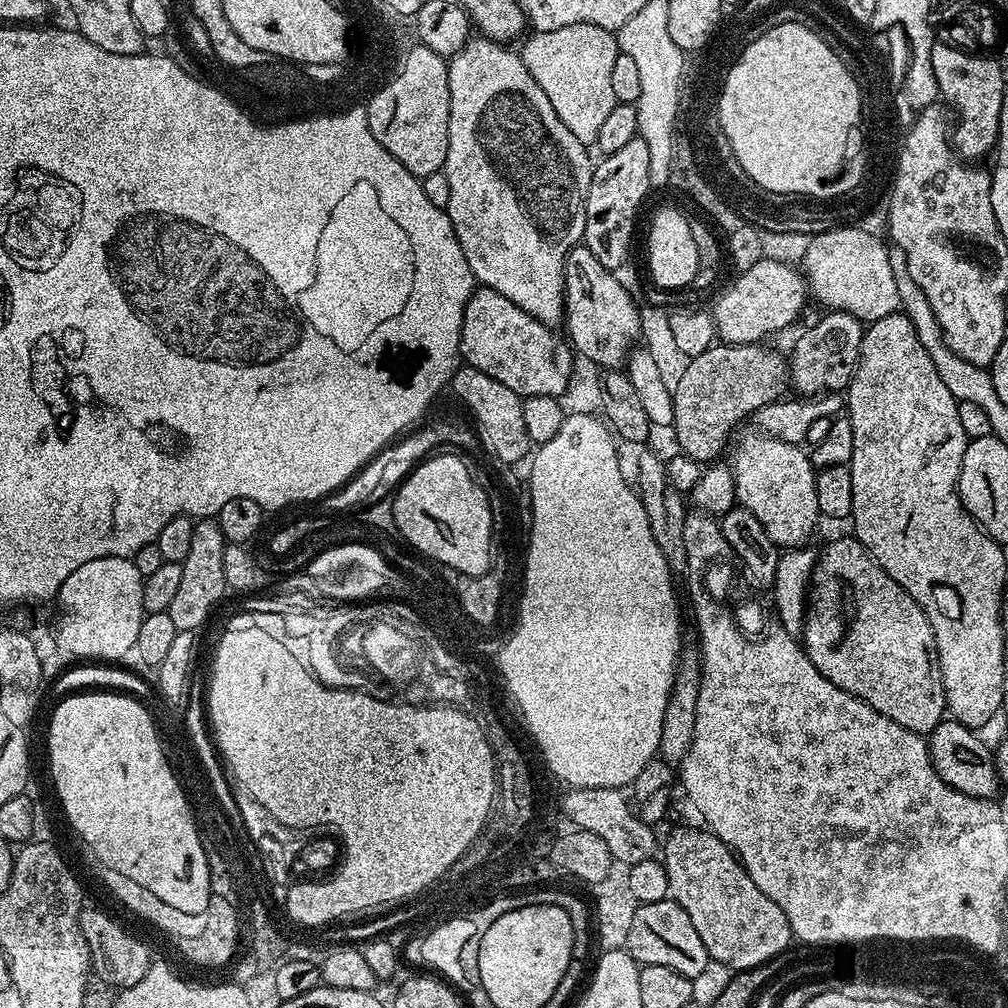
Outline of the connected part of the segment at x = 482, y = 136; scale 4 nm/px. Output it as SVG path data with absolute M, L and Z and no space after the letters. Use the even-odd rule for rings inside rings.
M474 36L449 59L447 78L450 82L450 134L446 162L442 171L450 184L449 204L446 209L450 222L454 226L454 234L462 246L462 254L466 254L466 262L470 262L470 270L474 274L477 285L498 290L502 298L510 298L514 306L522 306L526 314L538 318L538 322L556 326L564 318L564 260L570 250L577 247L584 239L586 226L586 198L592 181L594 160L588 157L589 149L563 125L555 113L550 99L546 98L541 86L531 77L523 64L519 53L495 40Z

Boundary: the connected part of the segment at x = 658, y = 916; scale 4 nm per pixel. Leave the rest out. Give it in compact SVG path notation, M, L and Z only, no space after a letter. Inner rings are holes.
M671 898L641 904L637 907L633 922L630 925L626 951L641 966L645 964L670 966L670 970L678 970L678 974L682 974L687 980L693 982L699 981L699 976L707 970L708 964L710 965L708 951L706 946L702 946L702 938L698 938L698 930L694 930L694 922L690 922L690 914L686 914L686 910L682 910L682 906L678 906L675 900Z

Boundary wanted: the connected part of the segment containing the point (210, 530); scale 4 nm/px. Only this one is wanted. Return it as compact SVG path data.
M212 518L196 520L190 551L182 564L182 583L178 586L174 598L168 607L170 619L173 620L176 631L195 633L208 620L212 607L223 598L228 588L226 574L222 574L222 554L226 541L219 523Z

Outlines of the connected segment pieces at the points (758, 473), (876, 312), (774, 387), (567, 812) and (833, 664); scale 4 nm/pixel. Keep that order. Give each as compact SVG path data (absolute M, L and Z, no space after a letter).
M767 434L751 435L737 446L730 459L739 507L750 510L781 549L807 545L816 520L821 519L818 494L814 491L817 469L812 467L811 455L799 444L782 442Z
M841 225L832 231L809 237L802 267L809 293L833 311L849 312L861 322L872 323L899 311L897 280L890 266L890 250L874 234L858 228L859 225Z
M717 342L702 354L691 357L678 386L672 389L674 433L683 455L701 462L715 461L739 420L747 421L752 413L789 391L785 353L775 352L766 345Z
M568 788L564 796L563 815L579 831L598 834L617 861L631 866L651 857L653 829L628 809L628 800L619 788Z
M855 535L840 536L837 540L830 541L824 549L819 549L816 567L812 569L810 595L806 600L806 615L802 625L802 647L807 652L810 662L814 662L816 669L830 682L834 682L834 686L854 694L870 706L874 706L874 710L878 710L878 714L886 714L886 718L890 718L890 722L898 722L898 726L902 726L906 730L930 734L941 720L945 719L948 703L944 697L944 683L936 653L934 626L930 626L930 618L926 618L922 606L918 602L914 602L914 598L910 598L910 594L906 594L906 590L902 586L898 586L898 582L894 582L894 578L890 578L890 574L886 574L886 570L882 570L882 566L878 566L876 559L860 545L860 541L856 539Z

